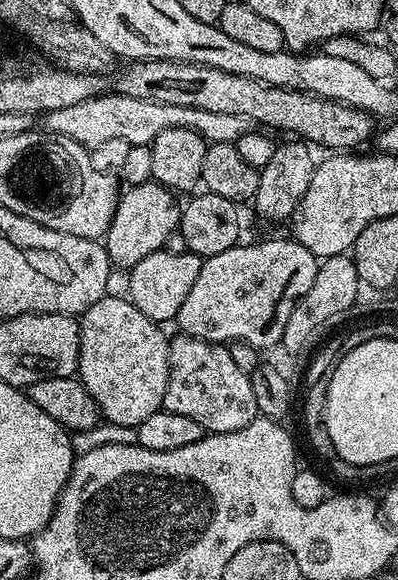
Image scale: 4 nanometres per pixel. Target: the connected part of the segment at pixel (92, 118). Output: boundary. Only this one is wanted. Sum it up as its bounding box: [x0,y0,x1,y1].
[44,91,248,151]

